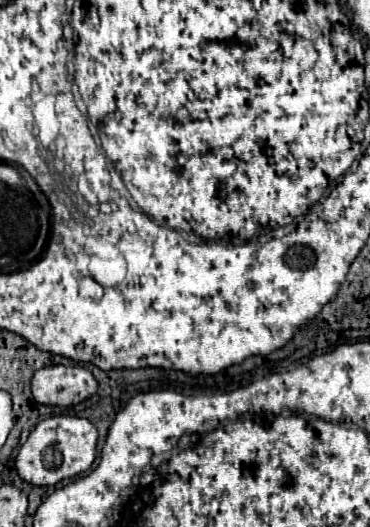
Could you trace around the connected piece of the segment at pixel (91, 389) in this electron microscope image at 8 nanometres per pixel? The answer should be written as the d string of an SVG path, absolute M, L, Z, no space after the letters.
M44 366L34 372L32 396L40 404L50 406L72 406L98 390L94 374L82 366Z

